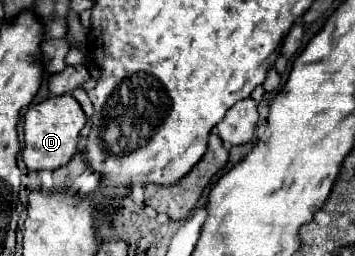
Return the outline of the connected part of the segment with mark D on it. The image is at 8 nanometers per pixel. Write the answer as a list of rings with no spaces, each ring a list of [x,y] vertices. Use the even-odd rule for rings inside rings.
[[[53,96],[43,100],[41,104],[31,106],[25,112],[25,148],[23,148],[23,162],[29,170],[57,170],[65,166],[71,156],[75,154],[75,146],[79,140],[79,132],[85,126],[85,114],[79,102],[69,96]]]

